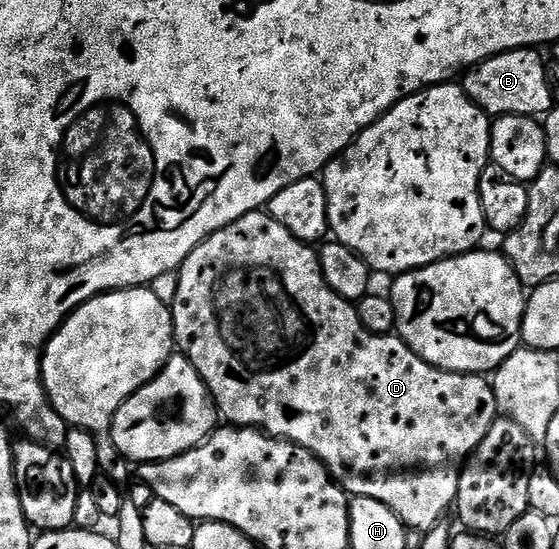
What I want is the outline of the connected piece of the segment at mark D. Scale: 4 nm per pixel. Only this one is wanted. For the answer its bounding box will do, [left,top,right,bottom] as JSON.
[172,212,499,532]

